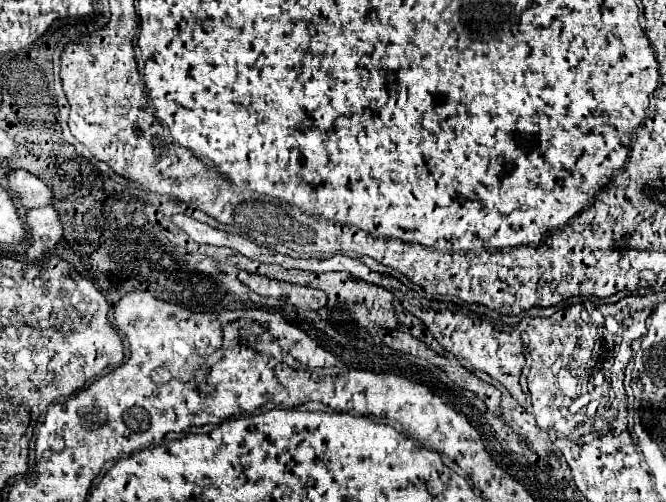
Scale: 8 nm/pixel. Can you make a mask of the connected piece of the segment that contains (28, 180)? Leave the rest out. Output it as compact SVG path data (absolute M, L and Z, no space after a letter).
M23 169L9 173L9 191L23 201L25 209L45 207L53 203L51 189L41 179Z

